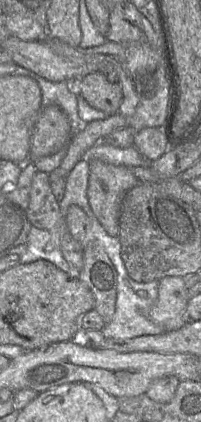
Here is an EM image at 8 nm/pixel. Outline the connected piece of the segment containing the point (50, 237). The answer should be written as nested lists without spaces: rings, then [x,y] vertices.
[[[32,226],[27,236],[26,249],[19,256],[19,263],[31,263],[39,259],[53,263],[74,278],[79,277],[79,271],[73,268],[62,254],[58,232]]]

